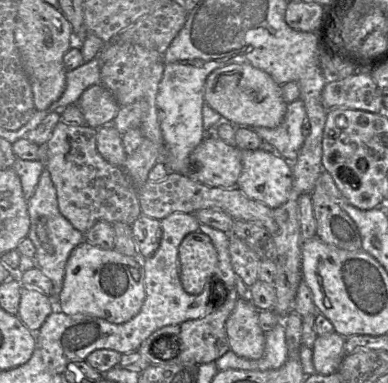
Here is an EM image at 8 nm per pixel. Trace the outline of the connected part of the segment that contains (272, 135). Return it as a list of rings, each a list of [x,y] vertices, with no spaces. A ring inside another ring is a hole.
[[[300,98],[287,106],[283,121],[276,128],[249,127],[259,137],[272,145],[276,153],[291,164],[295,162],[305,141],[302,126],[307,119],[303,101]]]

